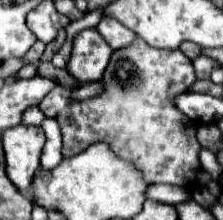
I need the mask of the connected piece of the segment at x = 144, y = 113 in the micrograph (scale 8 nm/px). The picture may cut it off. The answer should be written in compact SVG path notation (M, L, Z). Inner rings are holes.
M137 38L131 46L125 46L121 50L115 50L105 72L103 78L99 80L103 84L103 92L97 94L95 98L85 98L85 100L75 100L73 86L63 86L57 84L39 104L39 108L43 110L43 114L47 118L53 118L59 122L61 126L61 134L63 134L63 158L71 158L79 152L83 152L87 146L95 144L95 142L103 142L107 144L113 154L117 158L123 158L127 162L131 162L141 174L143 180L147 184L173 184L173 186L181 186L181 188L189 188L193 184L197 184L197 174L203 170L201 162L199 162L199 152L201 146L197 142L197 128L195 124L191 124L191 120L181 114L175 108L175 96L189 90L195 82L195 68L193 62L181 52L181 50L157 50L149 44L145 44L141 38ZM123 62L131 64L131 76L127 82L121 80L121 88L119 88L119 76L117 76L117 66L121 66Z

